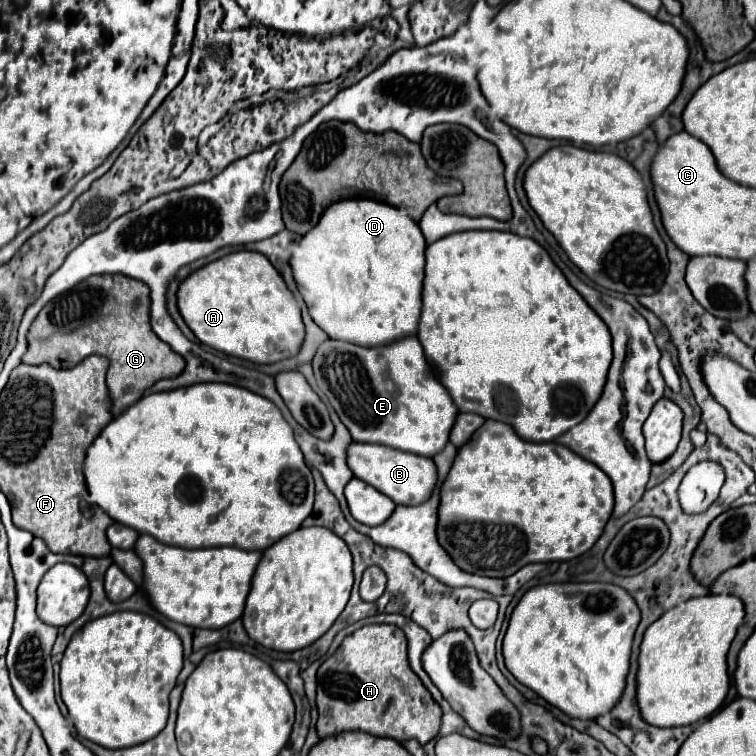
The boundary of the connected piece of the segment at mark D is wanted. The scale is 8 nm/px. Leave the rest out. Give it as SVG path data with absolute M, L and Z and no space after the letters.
M345 199L333 203L319 227L301 239L291 267L313 321L331 339L381 347L417 335L425 249L425 237L407 209L371 199Z

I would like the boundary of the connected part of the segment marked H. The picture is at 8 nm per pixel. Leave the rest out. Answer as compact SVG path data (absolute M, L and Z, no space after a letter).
M365 625L347 635L341 647L319 667L317 681L317 733L321 739L345 731L365 731L377 737L393 737L397 741L417 739L419 743L427 743L439 731L441 707L423 687L421 679L411 671L407 661L407 639L395 625Z

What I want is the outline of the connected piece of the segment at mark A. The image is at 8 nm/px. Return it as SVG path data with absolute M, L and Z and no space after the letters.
M257 251L229 253L201 267L181 283L177 299L195 337L225 355L269 365L301 351L305 325L299 303L271 261Z

